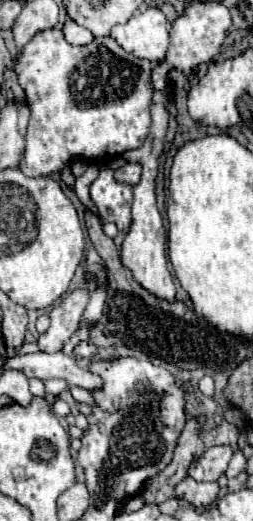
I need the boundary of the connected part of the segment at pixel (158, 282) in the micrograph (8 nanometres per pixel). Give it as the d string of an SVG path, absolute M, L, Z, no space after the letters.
M155 107L151 109L153 115L153 123L151 123L151 133L147 137L147 141L143 143L143 147L133 149L123 153L123 157L129 163L139 163L143 173L141 173L141 183L133 187L133 223L131 229L127 231L123 243L121 243L121 263L133 273L133 279L147 289L149 293L153 293L159 299L165 301L175 301L175 283L169 271L169 261L165 255L165 243L167 243L167 233L163 227L163 219L161 213L157 209L155 203L155 179L157 179L157 171L159 171L159 157L163 153L165 147L165 135L167 131L155 131Z

